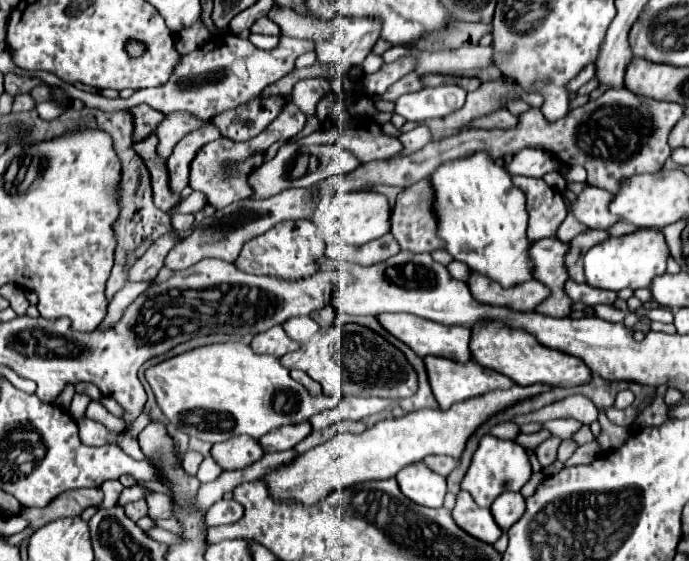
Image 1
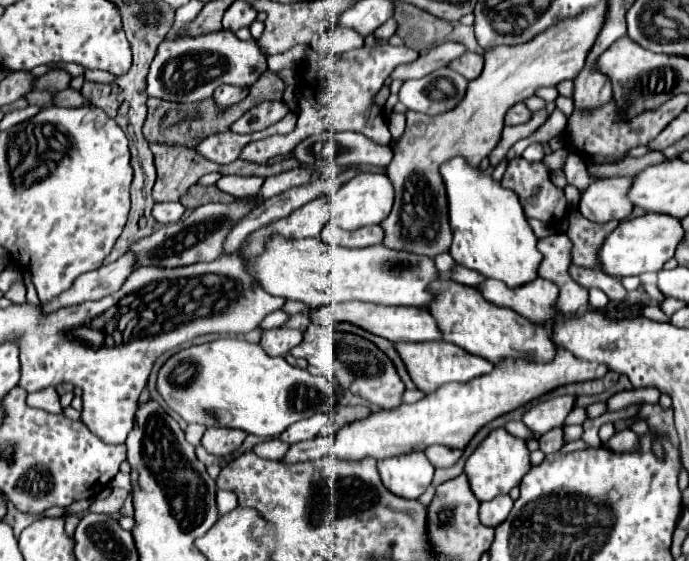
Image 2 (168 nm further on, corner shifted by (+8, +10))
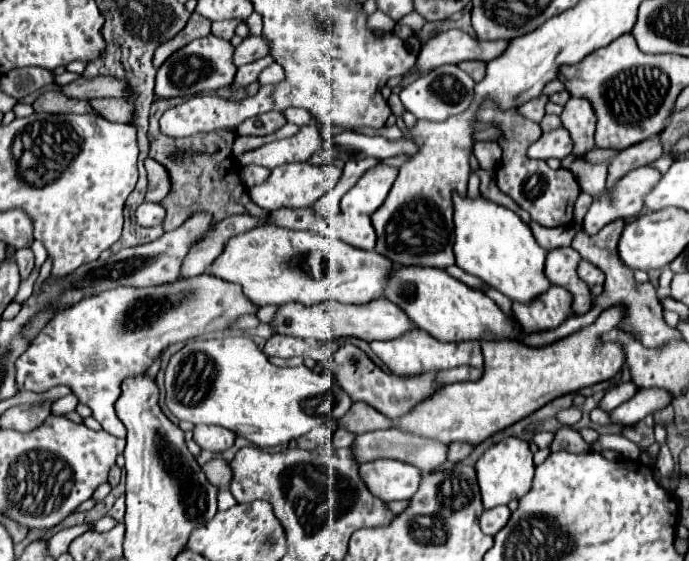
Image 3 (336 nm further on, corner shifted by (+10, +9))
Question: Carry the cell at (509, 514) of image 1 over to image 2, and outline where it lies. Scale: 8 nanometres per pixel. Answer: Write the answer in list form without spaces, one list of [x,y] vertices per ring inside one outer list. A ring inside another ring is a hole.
[[[503,494],[503,496],[497,496],[489,502],[481,502],[481,510],[479,510],[479,518],[485,526],[491,526],[495,528],[499,522],[503,522],[509,512],[513,508],[513,500],[509,494]]]

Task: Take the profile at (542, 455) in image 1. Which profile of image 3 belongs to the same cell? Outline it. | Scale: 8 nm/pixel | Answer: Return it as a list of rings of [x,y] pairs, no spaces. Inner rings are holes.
[[[563,427],[555,433],[555,441],[551,445],[551,451],[567,451],[567,453],[589,453],[593,451],[593,447],[589,443],[583,441],[583,437],[571,429],[571,427]]]

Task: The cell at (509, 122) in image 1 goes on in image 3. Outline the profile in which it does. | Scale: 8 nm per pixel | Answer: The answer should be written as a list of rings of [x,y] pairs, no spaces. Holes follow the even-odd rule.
[[[547,95],[537,97],[537,101],[527,101],[525,105],[519,107],[519,113],[521,113],[523,117],[539,123],[539,121],[543,119],[543,115],[545,115],[545,105],[547,105],[547,101],[549,101]]]

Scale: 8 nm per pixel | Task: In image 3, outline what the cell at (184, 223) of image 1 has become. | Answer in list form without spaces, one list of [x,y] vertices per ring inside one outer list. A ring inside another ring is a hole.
[[[141,203],[135,211],[135,217],[137,217],[137,223],[141,227],[155,227],[155,225],[161,225],[163,219],[165,219],[165,209],[159,205],[159,203]]]

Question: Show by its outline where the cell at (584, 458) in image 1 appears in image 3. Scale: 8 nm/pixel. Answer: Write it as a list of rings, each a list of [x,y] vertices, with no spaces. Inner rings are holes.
[[[639,389],[635,393],[635,397],[625,401],[623,405],[619,405],[609,415],[611,415],[613,423],[633,425],[633,423],[641,421],[643,417],[665,409],[667,405],[671,405],[671,401],[673,401],[673,397],[669,397],[669,393],[665,393],[665,389]]]

